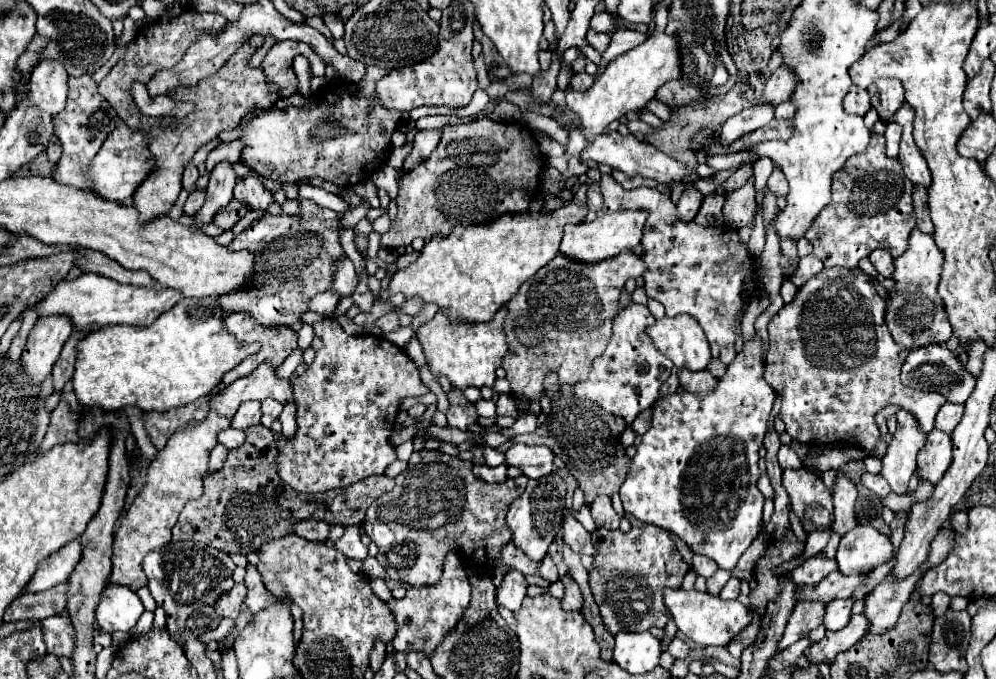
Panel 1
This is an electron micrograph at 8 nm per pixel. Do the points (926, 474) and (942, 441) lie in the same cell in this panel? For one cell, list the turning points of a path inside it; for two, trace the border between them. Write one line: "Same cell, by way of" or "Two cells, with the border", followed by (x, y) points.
Same cell, by way of (938, 459)

